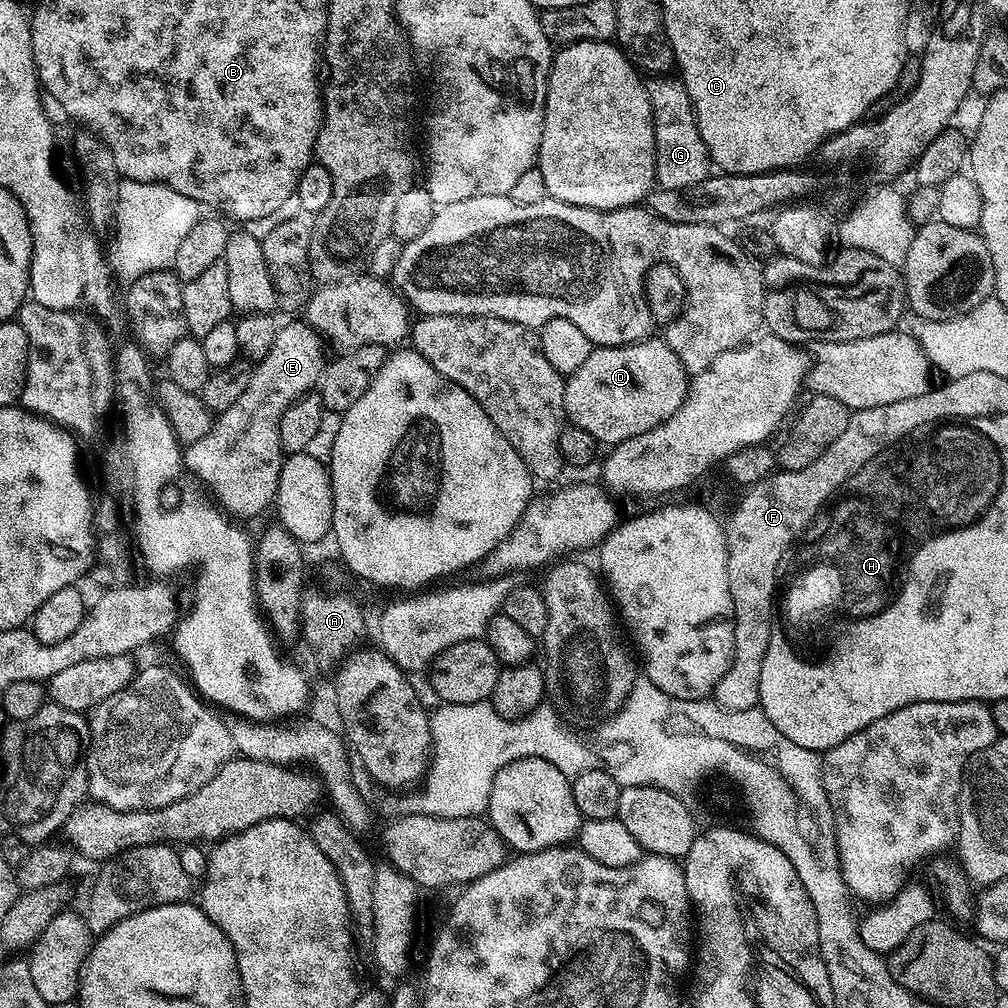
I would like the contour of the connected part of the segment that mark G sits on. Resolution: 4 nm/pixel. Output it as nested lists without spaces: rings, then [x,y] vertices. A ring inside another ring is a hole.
[[[656,74],[647,81],[650,110],[654,122],[656,147],[656,184],[662,188],[678,190],[702,182],[713,171],[712,158],[702,142],[694,106],[686,86],[672,74]]]

